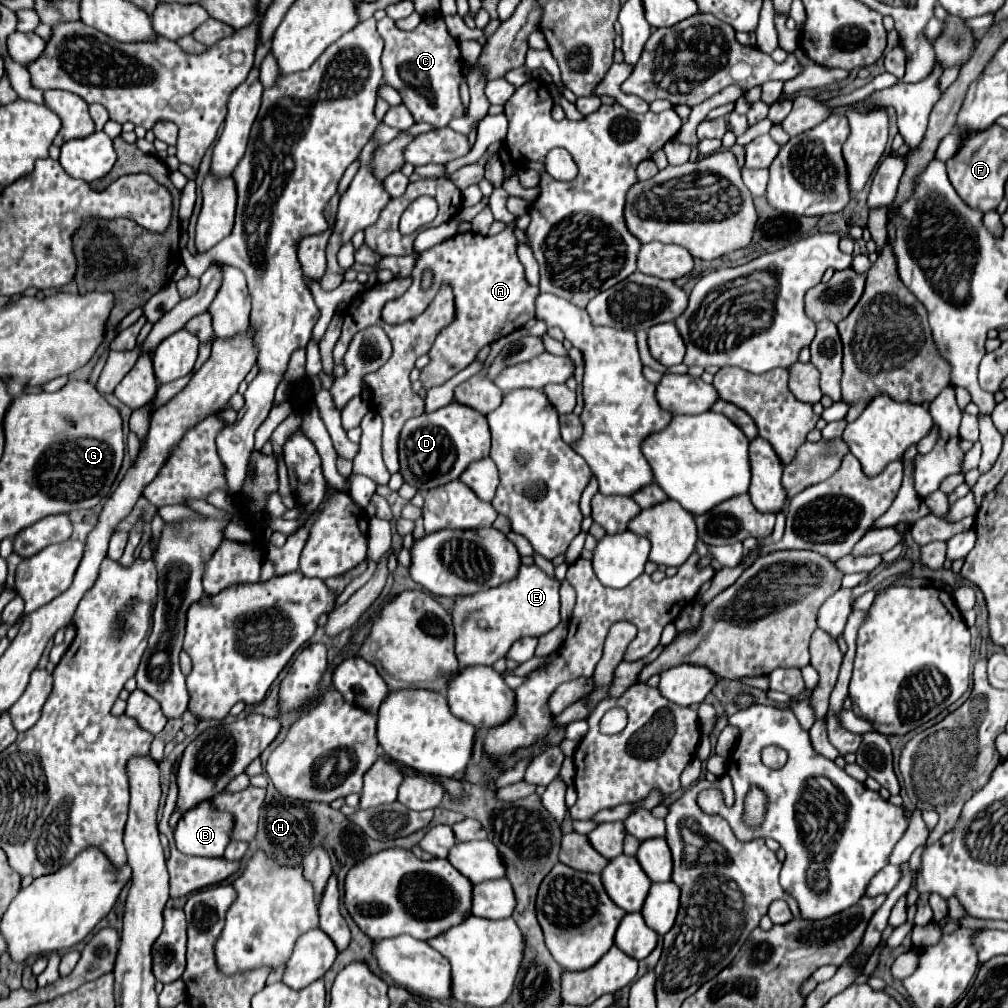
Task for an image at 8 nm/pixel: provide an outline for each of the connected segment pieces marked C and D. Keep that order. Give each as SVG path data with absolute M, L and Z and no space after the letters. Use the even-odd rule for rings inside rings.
M440 14L424 16L412 32L402 32L394 26L394 20L382 18L378 22L386 46L382 54L384 82L400 92L404 106L416 114L416 122L426 122L436 128L448 126L456 116L462 116L460 102L460 80L462 80L462 58L458 42L448 34L446 22Z
M450 402L436 412L424 412L422 416L410 418L398 438L400 474L406 484L418 488L422 494L460 478L470 462L486 458L488 452L490 428L486 416L458 402Z

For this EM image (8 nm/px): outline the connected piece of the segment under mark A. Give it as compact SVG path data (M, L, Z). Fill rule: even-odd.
M510 222L502 232L494 236L480 236L476 232L456 234L428 248L420 254L420 260L416 262L416 268L412 272L412 286L402 294L402 298L386 302L386 306L382 308L384 322L402 324L426 310L426 306L436 296L440 284L452 284L456 298L456 320L450 324L450 330L442 330L430 350L432 362L422 370L420 376L426 390L430 386L440 386L450 380L476 358L480 348L514 332L516 326L520 328L536 316L534 300L538 298L540 290L524 280L524 268L516 256L514 226L516 222ZM424 270L434 272L434 284L428 290L422 288Z

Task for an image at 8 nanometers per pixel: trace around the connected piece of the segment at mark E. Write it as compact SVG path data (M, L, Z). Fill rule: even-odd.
M536 564L520 566L518 576L490 590L456 596L450 610L454 624L454 652L462 666L492 666L508 648L524 636L542 636L560 624L560 582L544 574Z

